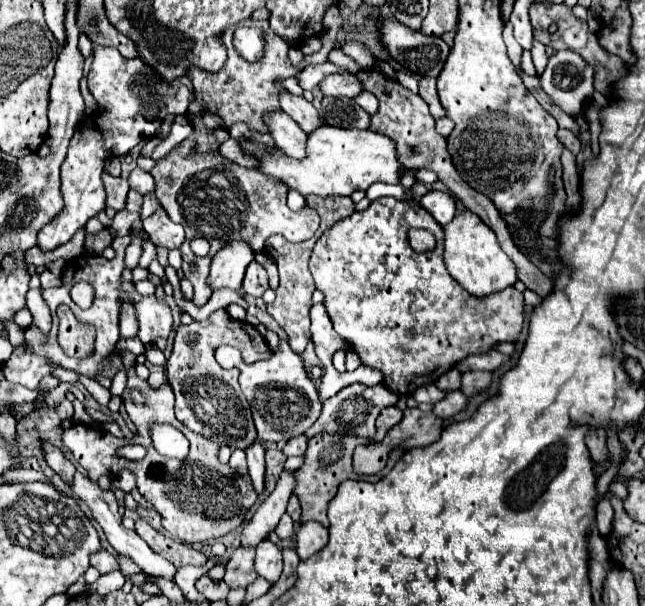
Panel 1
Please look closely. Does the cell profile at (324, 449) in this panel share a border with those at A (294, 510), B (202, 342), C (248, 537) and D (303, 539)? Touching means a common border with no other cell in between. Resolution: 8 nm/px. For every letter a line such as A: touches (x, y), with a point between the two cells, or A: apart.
A: touches (300, 506)
B: apart
C: touches (295, 482)
D: touches (315, 521)

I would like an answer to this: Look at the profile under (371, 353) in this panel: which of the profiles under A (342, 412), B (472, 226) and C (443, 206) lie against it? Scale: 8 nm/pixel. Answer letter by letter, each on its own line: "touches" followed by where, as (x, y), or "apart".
A: touches (389, 389)
B: touches (457, 280)
C: touches (431, 213)

